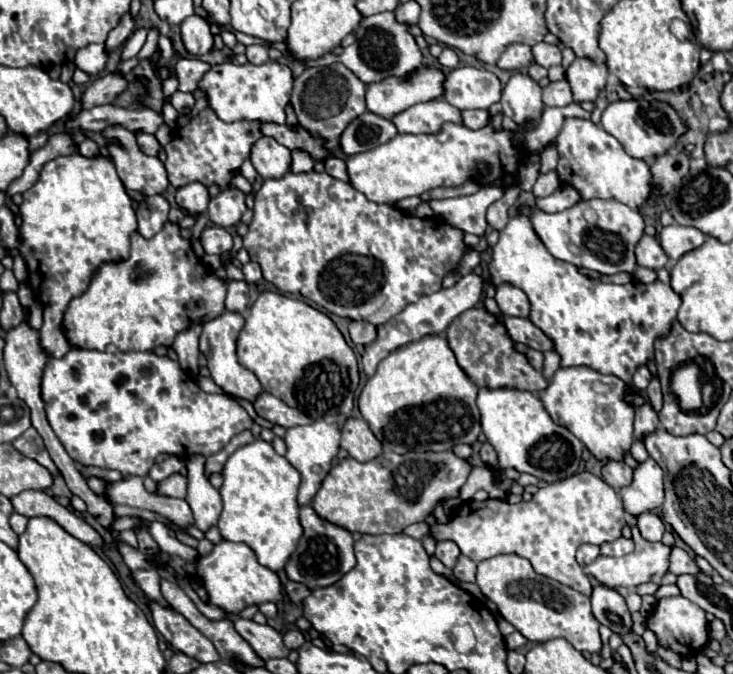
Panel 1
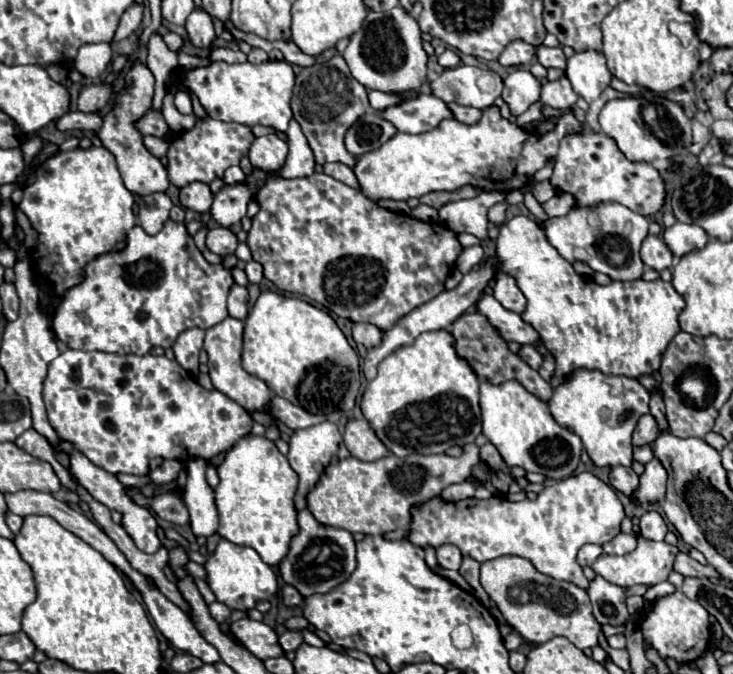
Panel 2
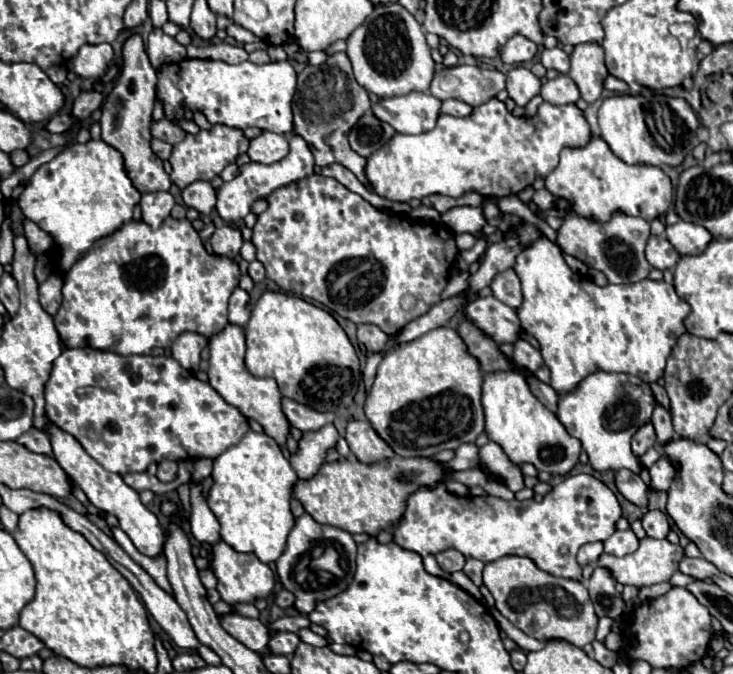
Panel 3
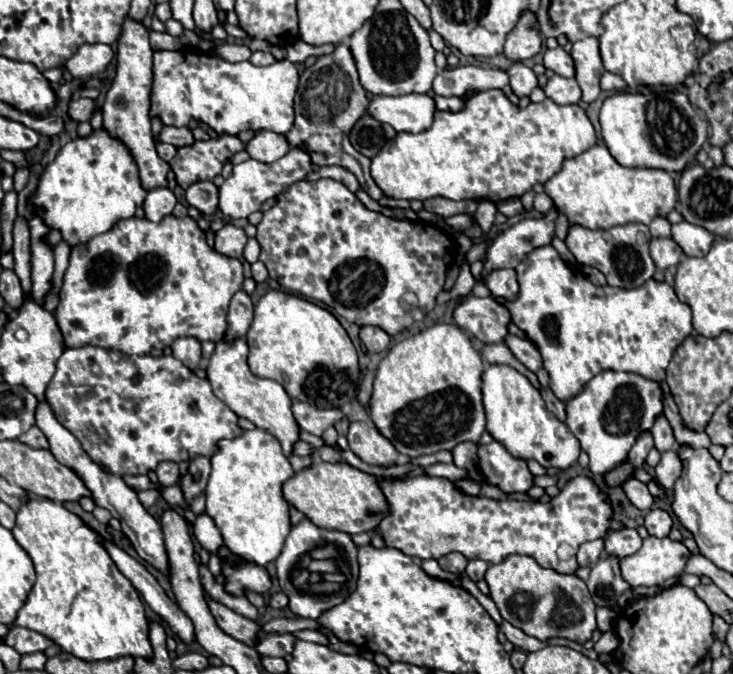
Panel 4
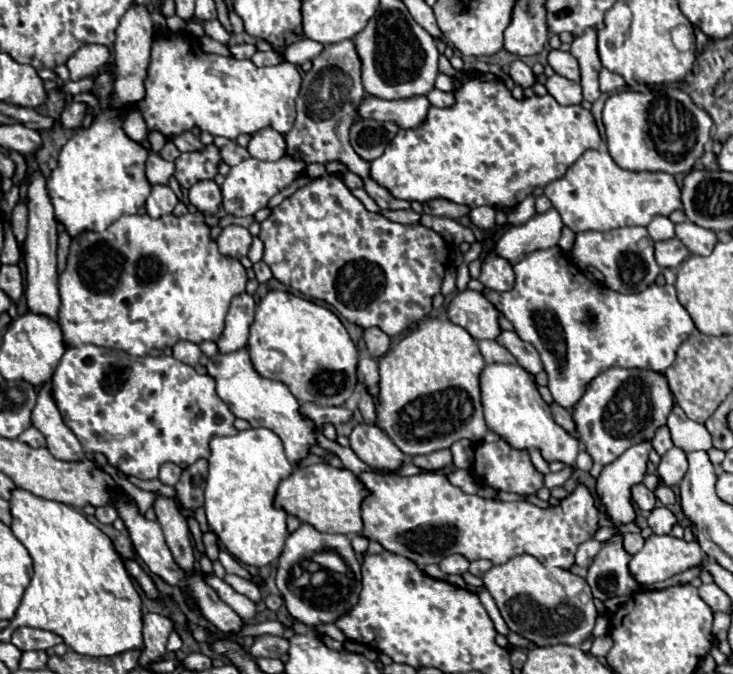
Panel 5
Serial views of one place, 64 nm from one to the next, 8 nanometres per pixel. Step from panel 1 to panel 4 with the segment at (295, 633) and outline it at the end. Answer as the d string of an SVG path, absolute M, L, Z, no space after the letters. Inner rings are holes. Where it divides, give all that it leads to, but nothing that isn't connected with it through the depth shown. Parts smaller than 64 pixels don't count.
M266 634L256 644L256 652L260 656L280 656L288 658L294 648L294 636L292 634Z

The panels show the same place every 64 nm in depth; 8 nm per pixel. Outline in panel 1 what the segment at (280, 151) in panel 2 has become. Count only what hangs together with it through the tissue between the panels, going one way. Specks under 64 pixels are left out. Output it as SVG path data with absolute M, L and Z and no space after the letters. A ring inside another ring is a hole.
M268 136L256 140L250 160L262 178L280 178L290 170L290 150Z

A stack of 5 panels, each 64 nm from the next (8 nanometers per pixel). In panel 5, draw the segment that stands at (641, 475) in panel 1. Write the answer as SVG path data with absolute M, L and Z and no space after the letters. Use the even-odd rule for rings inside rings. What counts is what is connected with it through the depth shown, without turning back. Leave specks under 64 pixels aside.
M678 446L668 450L658 464L658 474L666 486L680 484L686 470L688 470L688 458L686 458L686 452Z

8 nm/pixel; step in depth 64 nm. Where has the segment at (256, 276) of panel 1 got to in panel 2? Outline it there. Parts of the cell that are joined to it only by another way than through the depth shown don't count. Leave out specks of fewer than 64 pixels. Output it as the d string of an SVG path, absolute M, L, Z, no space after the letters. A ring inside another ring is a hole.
M248 262L246 264L246 276L248 276L248 280L252 282L252 284L258 284L262 278L264 278L264 270L262 270L262 266L258 264L258 262Z

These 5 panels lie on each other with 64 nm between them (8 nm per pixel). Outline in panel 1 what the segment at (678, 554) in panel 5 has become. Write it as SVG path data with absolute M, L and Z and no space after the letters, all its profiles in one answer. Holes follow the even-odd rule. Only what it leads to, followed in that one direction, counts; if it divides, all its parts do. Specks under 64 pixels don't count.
M632 526L632 540L634 540L636 548L630 554L626 554L622 558L598 556L592 564L584 566L584 572L592 574L600 584L606 584L606 586L612 586L612 588L620 588L620 586L634 588L634 586L638 586L642 582L660 584L664 574L668 572L668 552L672 552L672 548L662 544L662 542L648 542L648 540L644 540L636 526Z

